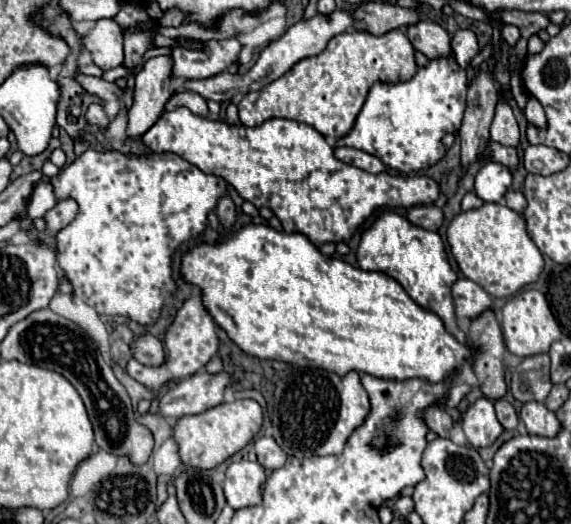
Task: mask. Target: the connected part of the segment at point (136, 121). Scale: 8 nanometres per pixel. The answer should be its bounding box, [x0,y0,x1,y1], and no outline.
[127,55,171,137]

